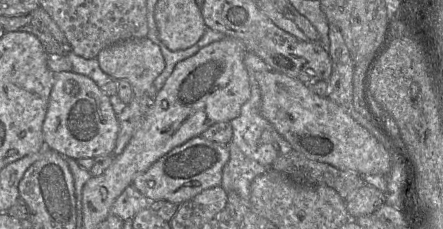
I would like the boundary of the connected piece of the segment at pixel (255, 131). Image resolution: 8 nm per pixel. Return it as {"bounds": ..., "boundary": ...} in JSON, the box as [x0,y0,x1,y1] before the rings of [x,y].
{"bounds":[229,52,292,168],"boundary":[[[246,52],[244,56],[244,65],[249,76],[251,97],[242,105],[240,115],[229,122],[233,131],[232,142],[245,156],[270,168],[272,162],[279,155],[286,154],[292,150],[288,141],[286,141],[260,113],[261,93],[255,79],[255,74],[257,72],[274,70],[260,57],[251,52]]]}

